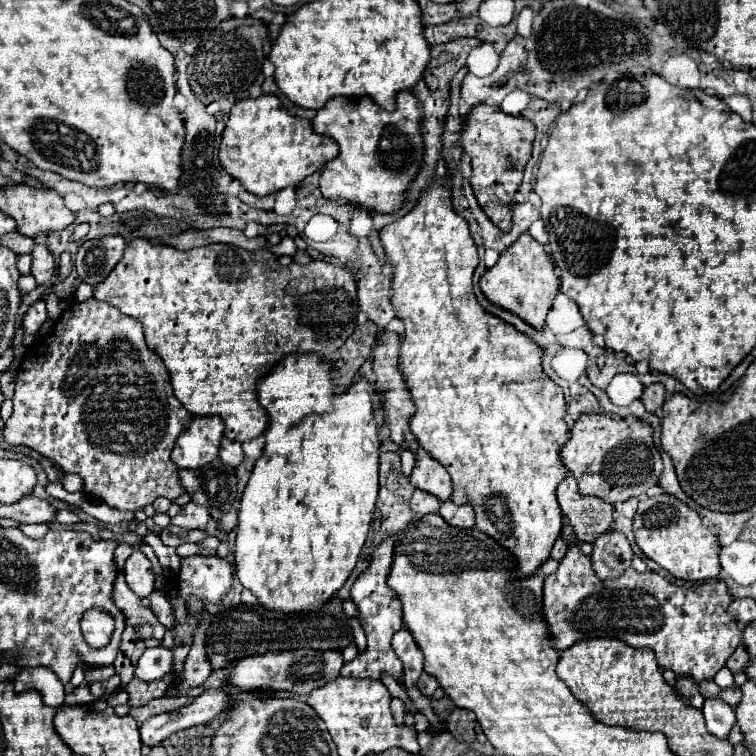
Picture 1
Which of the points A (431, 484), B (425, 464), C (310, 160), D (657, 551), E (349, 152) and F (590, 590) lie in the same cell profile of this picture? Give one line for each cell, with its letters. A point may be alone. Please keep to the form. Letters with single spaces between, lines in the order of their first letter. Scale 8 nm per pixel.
A B
C
D
E
F

